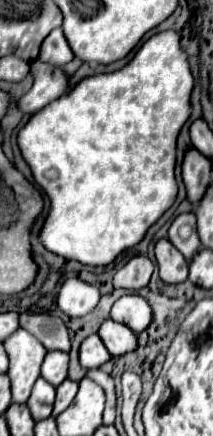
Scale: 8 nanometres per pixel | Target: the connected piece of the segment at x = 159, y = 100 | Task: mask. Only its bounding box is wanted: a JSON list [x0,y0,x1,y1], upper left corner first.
[17,31,193,267]

